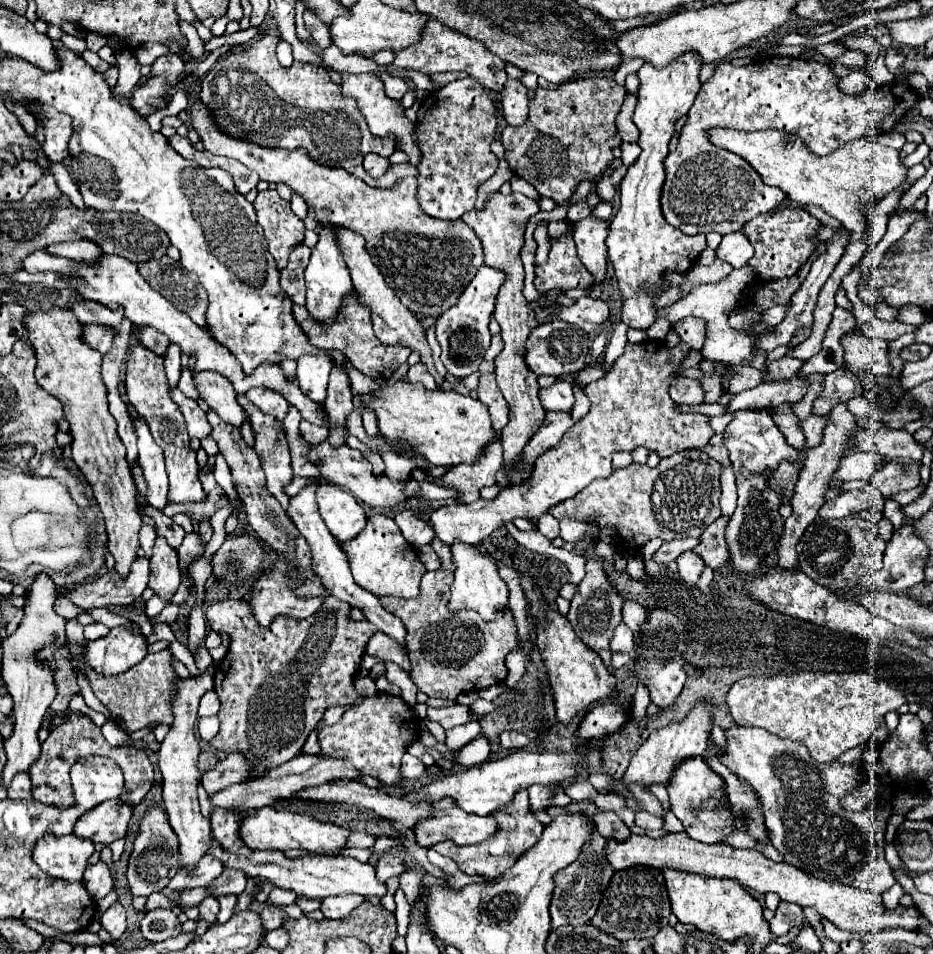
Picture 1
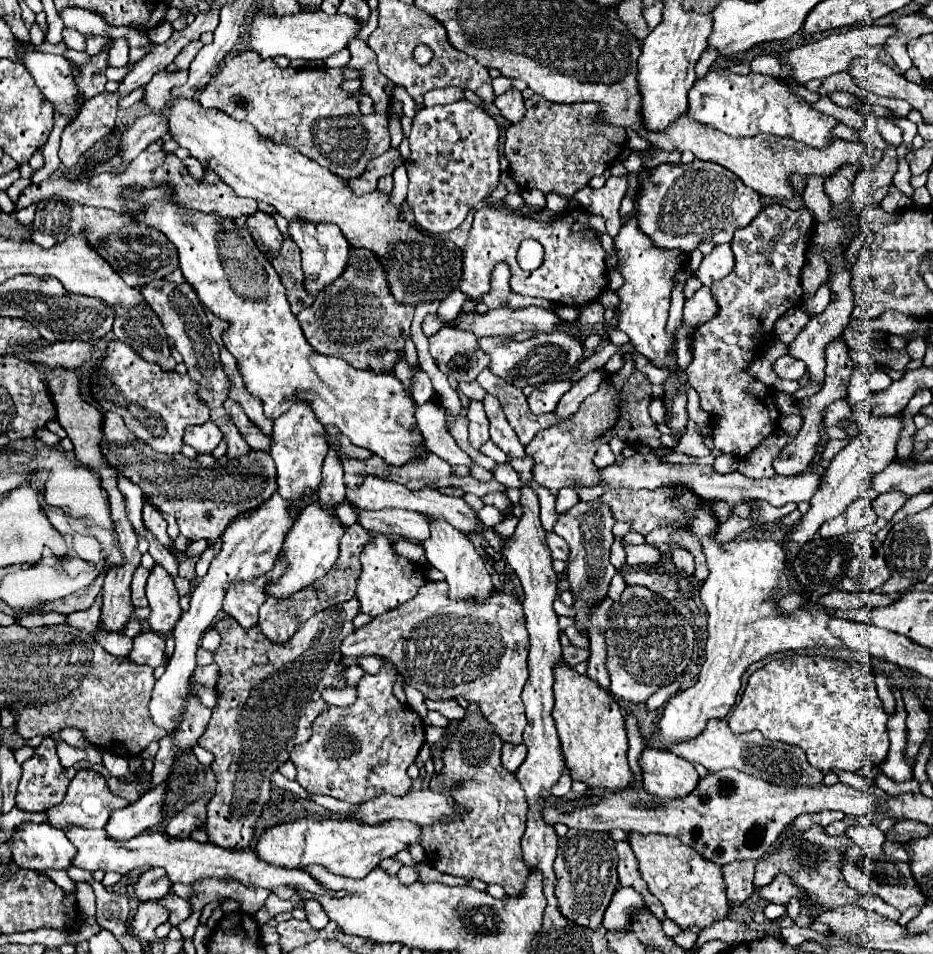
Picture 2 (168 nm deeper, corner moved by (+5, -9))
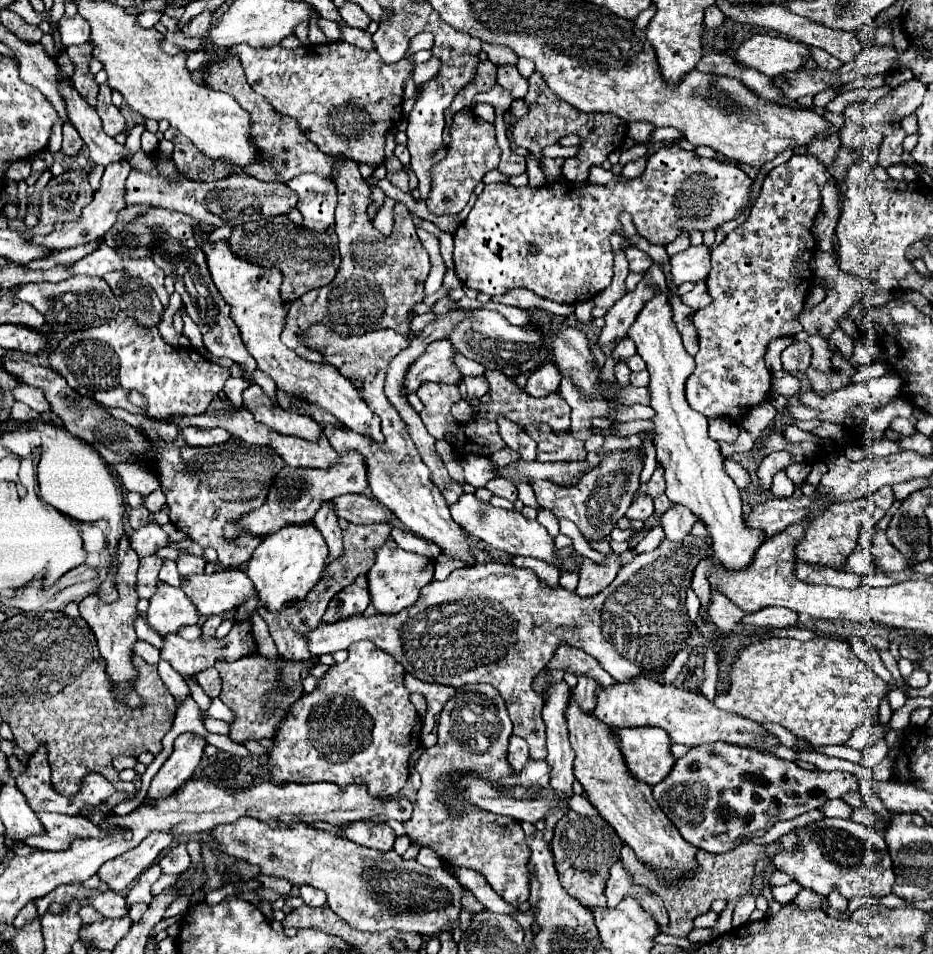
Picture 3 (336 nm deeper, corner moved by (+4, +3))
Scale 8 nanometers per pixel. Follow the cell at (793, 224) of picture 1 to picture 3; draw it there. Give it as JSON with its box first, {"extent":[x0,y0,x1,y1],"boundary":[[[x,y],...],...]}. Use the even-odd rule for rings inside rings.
{"extent":[685,154,827,424],"boundary":[[[793,154],[789,162],[773,168],[765,176],[761,194],[755,200],[749,218],[731,234],[727,234],[727,238],[713,250],[713,270],[707,276],[707,288],[713,300],[693,316],[699,334],[699,352],[695,356],[697,368],[687,378],[685,386],[689,406],[707,418],[729,418],[739,424],[751,408],[767,402],[771,390],[771,372],[765,368],[763,354],[773,338],[795,336],[801,332],[801,326],[793,322],[793,314],[803,310],[805,296],[813,282],[813,272],[809,268],[809,260],[815,252],[811,226],[815,214],[821,208],[819,192],[825,182],[827,172],[821,162],[807,154]]]}

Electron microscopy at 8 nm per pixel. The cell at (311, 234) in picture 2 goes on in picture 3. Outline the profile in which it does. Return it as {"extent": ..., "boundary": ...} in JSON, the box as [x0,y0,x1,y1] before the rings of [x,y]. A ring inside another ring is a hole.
{"extent":[287,174,337,234],"boundary":[[[301,174],[293,180],[289,180],[287,186],[299,196],[297,210],[303,216],[303,228],[313,230],[313,232],[321,232],[321,234],[329,234],[329,230],[333,226],[333,210],[337,206],[335,184],[329,178],[321,178],[319,174]]]}

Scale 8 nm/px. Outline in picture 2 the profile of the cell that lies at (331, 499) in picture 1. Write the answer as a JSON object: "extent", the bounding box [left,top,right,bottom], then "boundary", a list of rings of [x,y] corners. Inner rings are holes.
{"extent":[266,504,344,598],"boundary":[[[318,504],[308,506],[306,510],[302,510],[302,514],[296,518],[296,522],[292,524],[292,528],[288,530],[286,538],[284,538],[284,546],[282,546],[282,556],[286,562],[286,570],[282,574],[282,578],[268,580],[266,586],[266,594],[272,598],[290,598],[292,594],[308,588],[310,584],[314,584],[316,580],[320,580],[330,566],[336,562],[338,558],[338,540],[342,538],[344,528],[340,524],[338,518],[334,518],[332,514],[324,514],[324,510]]]}

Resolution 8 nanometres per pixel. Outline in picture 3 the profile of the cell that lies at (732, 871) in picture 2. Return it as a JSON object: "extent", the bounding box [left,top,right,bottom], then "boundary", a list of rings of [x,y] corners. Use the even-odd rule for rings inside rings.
{"extent":[621,830,799,936],"boundary":[[[789,830],[787,834],[783,834],[779,840],[775,840],[769,846],[747,842],[747,844],[739,846],[737,850],[731,850],[729,854],[709,854],[705,850],[699,850],[697,862],[701,862],[701,874],[693,874],[693,878],[687,878],[685,882],[679,882],[673,888],[665,888],[645,864],[637,862],[633,850],[627,844],[621,850],[621,862],[635,884],[641,884],[647,890],[655,892],[657,896],[661,896],[665,910],[669,912],[669,926],[659,928],[659,930],[665,934],[671,934],[671,936],[687,936],[693,930],[693,918],[699,914],[705,914],[711,908],[713,900],[723,898],[727,902],[737,902],[741,896],[749,894],[749,890],[753,886],[753,870],[755,870],[755,864],[759,858],[769,858],[769,854],[777,854],[779,850],[789,850],[791,846],[797,844],[797,840],[799,840],[797,832]]]}

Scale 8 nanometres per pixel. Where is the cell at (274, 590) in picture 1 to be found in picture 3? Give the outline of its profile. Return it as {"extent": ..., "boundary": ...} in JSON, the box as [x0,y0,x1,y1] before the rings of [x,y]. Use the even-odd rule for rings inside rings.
{"extent":[183,568,257,616],"boundary":[[[223,568],[213,574],[191,574],[183,592],[203,616],[225,614],[257,596],[243,568]]]}

